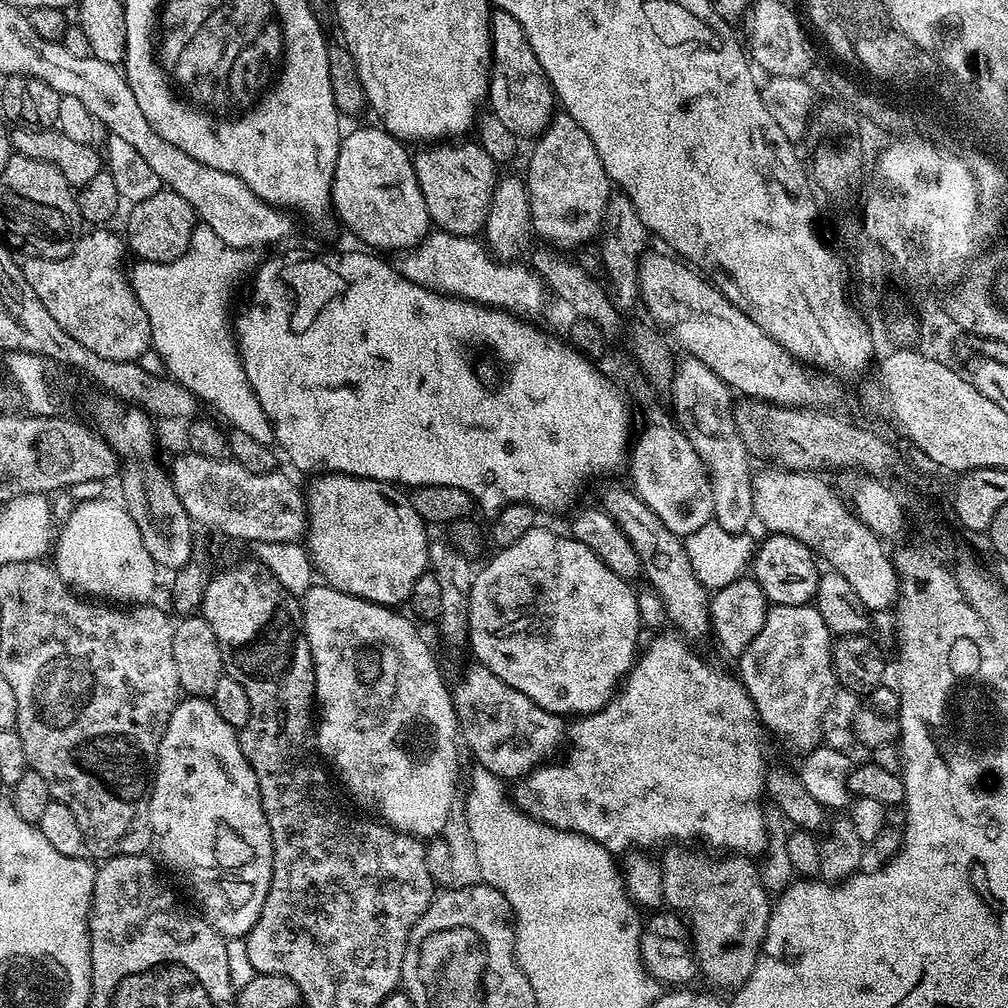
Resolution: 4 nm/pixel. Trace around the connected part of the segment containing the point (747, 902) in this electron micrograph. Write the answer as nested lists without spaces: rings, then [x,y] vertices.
[[[692,846],[669,848],[672,849],[658,860],[667,907],[683,914],[690,925],[690,939],[699,975],[705,976],[710,983],[717,984],[720,988],[735,990],[746,982],[746,978],[750,978],[754,970],[772,913],[773,901],[770,899],[768,889],[764,886],[761,869],[758,864],[756,868],[755,862],[752,861],[755,859],[744,854],[720,854],[717,855],[720,857],[716,861],[712,861],[707,856],[709,855],[707,851],[695,852],[692,849],[695,847]]]

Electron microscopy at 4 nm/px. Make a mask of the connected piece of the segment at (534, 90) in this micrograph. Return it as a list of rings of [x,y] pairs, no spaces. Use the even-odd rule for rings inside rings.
[[[493,11],[490,38],[492,71],[488,78],[486,100],[489,105],[492,103],[491,115],[502,118],[502,123],[518,138],[539,137],[552,121],[554,109],[558,104],[550,78],[546,78],[546,70],[542,70],[542,62],[534,58],[534,50],[526,38],[526,30],[522,30],[514,14]]]

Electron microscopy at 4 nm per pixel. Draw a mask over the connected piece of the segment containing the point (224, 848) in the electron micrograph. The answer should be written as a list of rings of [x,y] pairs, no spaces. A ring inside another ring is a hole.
[[[188,696],[181,699],[174,714],[170,714],[170,722],[158,750],[156,774],[152,777],[148,821],[152,827],[151,851],[163,867],[165,864],[170,871],[177,872],[192,887],[204,919],[225,938],[247,937],[262,914],[262,906],[270,890],[272,835],[262,810],[258,778],[254,778],[254,770],[250,762],[246,762],[246,754],[242,754],[237,729],[222,719],[211,699]]]

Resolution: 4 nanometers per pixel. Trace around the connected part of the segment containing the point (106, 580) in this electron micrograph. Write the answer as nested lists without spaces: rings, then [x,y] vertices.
[[[84,500],[64,520],[60,528],[60,537],[54,544],[54,567],[60,577],[67,582],[69,588],[88,598],[107,598],[120,606],[144,606],[156,592],[156,575],[158,569],[154,558],[142,543],[142,534],[138,534],[138,526],[134,518],[130,518],[128,509],[123,503],[112,500]]]

